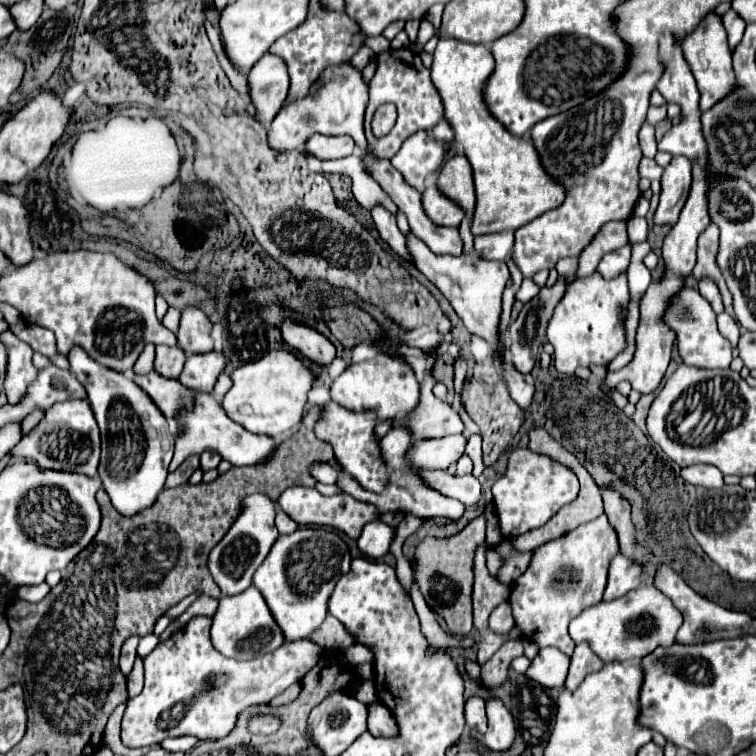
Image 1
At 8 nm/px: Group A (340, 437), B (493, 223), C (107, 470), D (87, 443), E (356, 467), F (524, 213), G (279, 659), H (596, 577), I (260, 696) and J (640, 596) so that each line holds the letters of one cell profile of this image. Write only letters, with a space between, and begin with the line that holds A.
A E
B F
C
D
G I
H
J

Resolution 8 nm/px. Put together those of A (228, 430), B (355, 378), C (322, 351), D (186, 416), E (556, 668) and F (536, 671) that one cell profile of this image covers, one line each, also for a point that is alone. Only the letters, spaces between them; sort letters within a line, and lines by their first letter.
A D
B
C
E F

